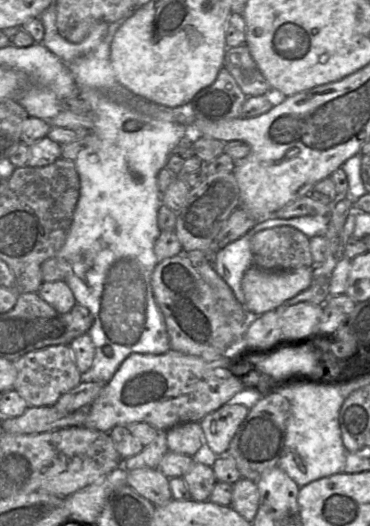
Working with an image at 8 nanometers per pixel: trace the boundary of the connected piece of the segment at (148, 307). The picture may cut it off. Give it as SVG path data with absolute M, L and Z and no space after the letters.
M120 20L109 24L106 36L94 50L67 64L79 89L79 98L83 99L89 104L90 111L93 114L94 122L93 130L90 132L95 134L95 142L88 146L85 150L81 151L74 161L75 168L79 176L79 199L74 210L72 224L65 243L55 256L64 266L64 281L73 292L76 303L86 307L93 316L93 324L89 329L88 334L90 335L95 346L95 356L91 368L82 374L83 382L107 383L113 377L120 365L131 354L141 353L159 355L170 350L169 336L167 333L164 316L154 298L151 286L151 277L156 265L158 264L154 247L156 240L161 234L161 231L158 227L158 209L162 204L162 194L159 192L157 187L157 176L160 170L166 166L171 149L176 146L183 137L194 137L195 139L198 139L203 136L196 128L190 126L195 119L195 113L191 103L176 108L161 106L150 102L141 96L135 95L130 90L119 84L112 68L110 56L112 40L115 33L121 26L122 21L123 20Z

